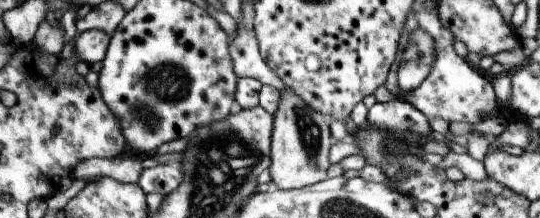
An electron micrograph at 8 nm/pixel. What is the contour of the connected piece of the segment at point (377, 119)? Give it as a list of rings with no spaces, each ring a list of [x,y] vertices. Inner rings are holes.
[[[404,100],[377,102],[370,107],[367,119],[374,127],[391,133],[396,130],[419,134],[431,131],[428,118]]]

